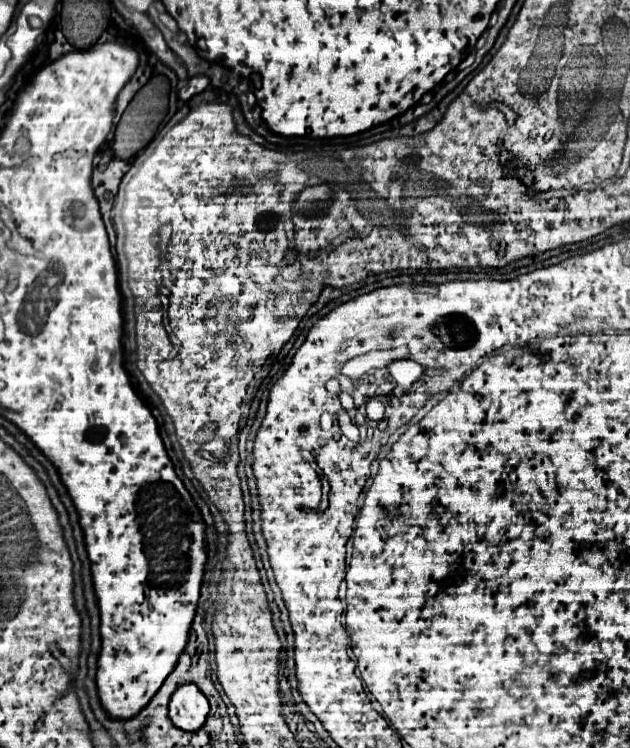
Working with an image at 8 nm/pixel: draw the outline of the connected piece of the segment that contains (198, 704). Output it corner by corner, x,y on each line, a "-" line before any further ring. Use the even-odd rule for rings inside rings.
193,685
179,687
169,703
169,717
175,727
183,731
197,731
205,725
209,715
207,697

